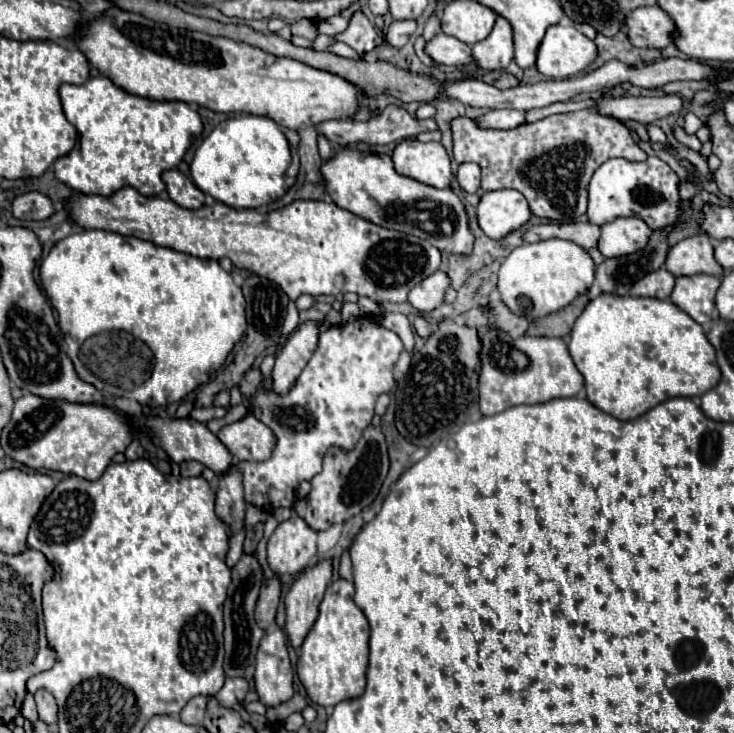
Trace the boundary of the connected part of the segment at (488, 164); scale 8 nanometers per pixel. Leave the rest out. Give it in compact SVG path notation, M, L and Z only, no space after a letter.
M580 110L570 114L556 114L548 116L534 124L520 124L514 130L482 130L476 126L474 120L462 116L452 122L454 134L454 160L458 164L476 162L482 168L482 188L484 190L502 190L514 188L524 194L528 206L534 216L548 218L548 220L574 220L586 212L586 196L588 196L588 182L596 168L610 158L626 158L626 160L644 160L646 152L642 152L636 142L632 140L628 128L614 120L602 118L596 110Z

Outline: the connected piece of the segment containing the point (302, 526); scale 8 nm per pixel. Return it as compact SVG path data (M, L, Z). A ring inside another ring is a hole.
M292 514L268 538L268 564L274 574L298 574L316 558L316 532Z

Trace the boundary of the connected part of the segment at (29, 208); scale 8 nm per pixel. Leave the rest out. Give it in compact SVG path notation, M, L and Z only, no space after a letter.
M26 192L12 202L12 214L20 220L46 220L54 214L54 204L42 192Z

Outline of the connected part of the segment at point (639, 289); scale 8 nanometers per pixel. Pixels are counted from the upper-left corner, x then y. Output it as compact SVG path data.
M660 268L656 272L646 274L642 280L638 280L632 286L630 296L650 296L650 298L666 300L674 290L674 280L676 278L666 268Z

